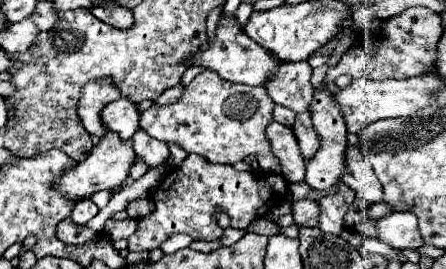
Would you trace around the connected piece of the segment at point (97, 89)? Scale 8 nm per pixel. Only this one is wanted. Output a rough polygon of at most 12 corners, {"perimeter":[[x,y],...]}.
{"perimeter":[[111,80],[83,86],[77,104],[81,124],[91,136],[107,130],[99,112],[121,94]]}

